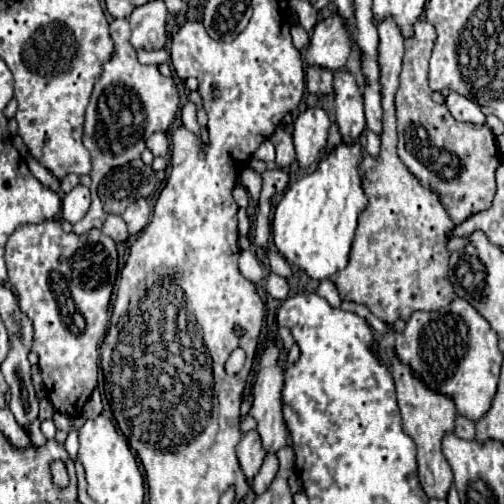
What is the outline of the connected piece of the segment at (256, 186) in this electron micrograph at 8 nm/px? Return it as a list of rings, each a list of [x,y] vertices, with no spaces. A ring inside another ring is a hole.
[[[245,168],[245,170],[241,172],[241,180],[242,185],[249,191],[252,203],[255,207],[257,207],[262,187],[262,179],[260,174],[252,169]]]

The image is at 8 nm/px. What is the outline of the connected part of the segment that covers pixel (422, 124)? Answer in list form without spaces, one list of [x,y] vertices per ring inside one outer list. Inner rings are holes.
[[[417,20],[413,32],[411,38],[405,38],[403,70],[395,94],[399,158],[421,180],[421,184],[435,190],[451,220],[459,224],[467,216],[491,206],[495,196],[495,170],[501,158],[495,146],[495,136],[487,126],[477,128],[477,124],[459,122],[451,116],[445,104],[435,104],[431,100],[427,66],[437,34],[425,20]]]

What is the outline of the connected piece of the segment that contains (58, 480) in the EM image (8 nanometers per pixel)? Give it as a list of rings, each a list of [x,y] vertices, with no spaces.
[[[55,461],[51,464],[50,469],[53,482],[61,489],[65,488],[69,483],[69,476],[65,465],[61,461]]]

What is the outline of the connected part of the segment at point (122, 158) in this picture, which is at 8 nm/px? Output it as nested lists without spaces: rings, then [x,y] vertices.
[[[113,20],[109,24],[111,40],[115,46],[113,56],[103,64],[103,72],[93,88],[91,102],[85,112],[85,148],[91,152],[91,208],[87,216],[73,226],[75,234],[85,234],[91,228],[101,228],[107,214],[101,208],[97,196],[97,184],[113,168],[123,166],[141,156],[145,150],[145,138],[153,132],[167,132],[171,120],[179,110],[179,94],[171,76],[159,74],[157,66],[143,66],[137,60],[137,52],[129,42],[129,20]]]

